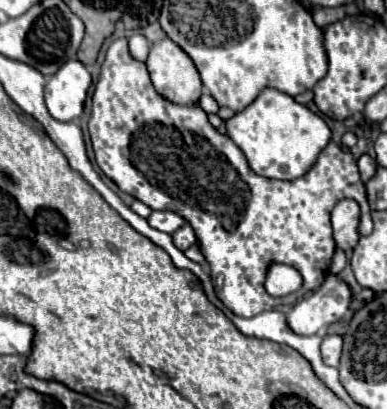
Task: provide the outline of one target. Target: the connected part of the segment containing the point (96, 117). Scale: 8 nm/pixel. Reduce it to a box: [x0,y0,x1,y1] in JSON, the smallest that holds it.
[88,37,370,317]

